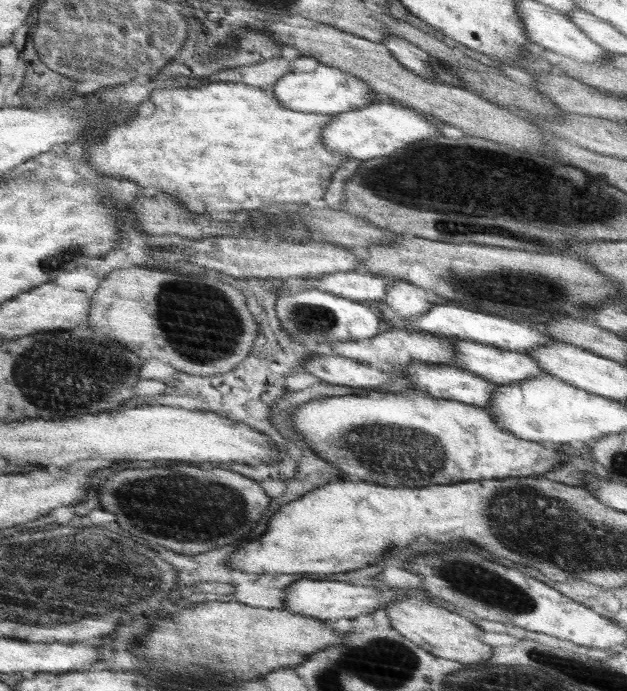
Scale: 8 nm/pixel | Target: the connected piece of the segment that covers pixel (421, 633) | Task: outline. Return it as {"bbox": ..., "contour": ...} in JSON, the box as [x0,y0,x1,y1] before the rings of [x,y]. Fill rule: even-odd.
{"bbox":[384,598,492,664],"contour":[[[402,598],[386,604],[384,608],[391,628],[398,631],[408,640],[428,648],[428,652],[436,652],[436,656],[444,656],[448,660],[460,660],[464,664],[486,664],[492,658],[492,646],[480,642],[480,628],[462,618],[459,613],[440,608],[432,602],[418,598]]]}

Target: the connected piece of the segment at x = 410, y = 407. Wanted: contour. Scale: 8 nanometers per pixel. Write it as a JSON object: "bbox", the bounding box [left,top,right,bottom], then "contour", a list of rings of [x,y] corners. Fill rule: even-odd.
{"bbox":[290,392,568,488],"contour":[[[370,392],[366,396],[362,395],[344,395],[332,394],[334,398],[326,398],[326,400],[314,400],[306,402],[300,406],[295,406],[293,414],[290,418],[294,422],[294,426],[298,429],[298,433],[304,437],[304,446],[313,448],[314,453],[324,459],[336,469],[342,470],[348,478],[362,478],[362,480],[370,480],[384,486],[391,487],[408,487],[408,488],[422,488],[432,485],[449,485],[468,481],[480,481],[486,479],[507,479],[508,477],[534,477],[548,470],[554,470],[556,466],[560,466],[562,462],[568,460],[566,456],[567,448],[550,449],[545,448],[541,443],[536,441],[528,441],[512,435],[506,429],[501,428],[500,424],[496,423],[495,417],[486,408],[477,407],[476,405],[461,403],[457,400],[446,400],[436,398],[426,398],[426,396],[416,396],[414,392],[400,392],[400,394],[380,394],[380,392]]]}

